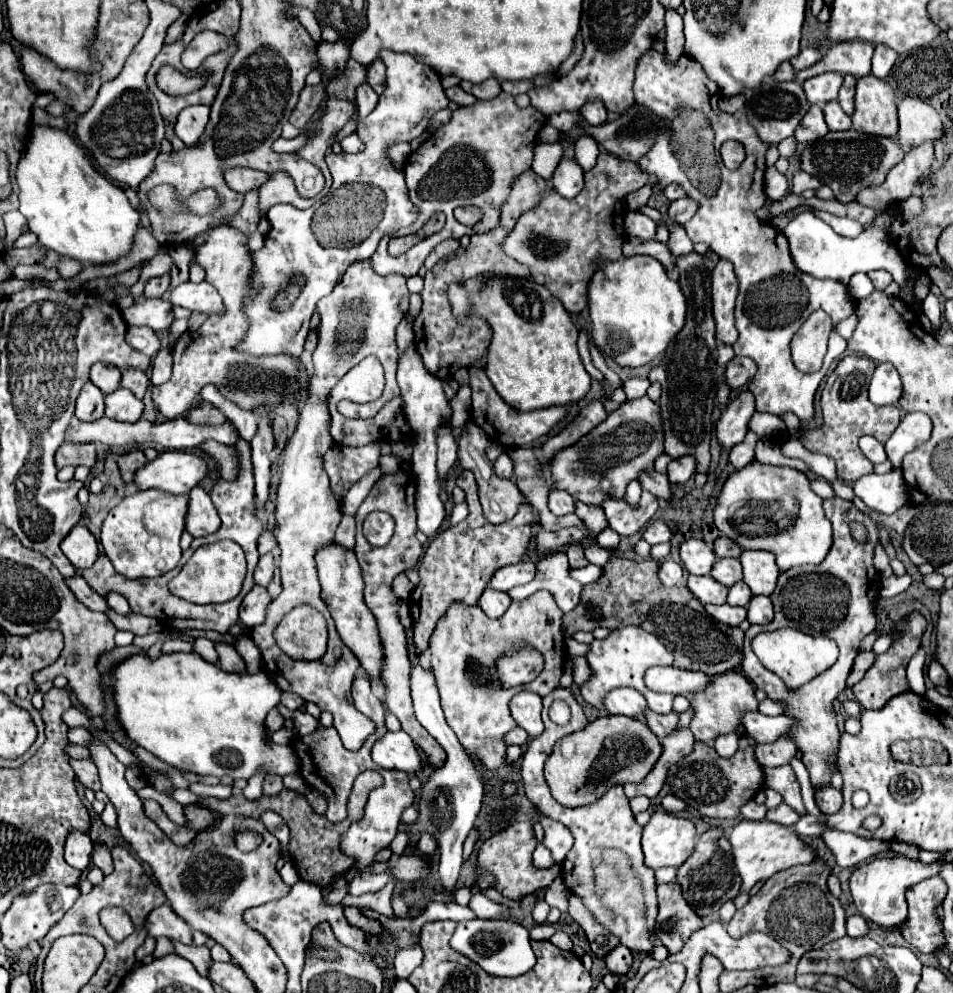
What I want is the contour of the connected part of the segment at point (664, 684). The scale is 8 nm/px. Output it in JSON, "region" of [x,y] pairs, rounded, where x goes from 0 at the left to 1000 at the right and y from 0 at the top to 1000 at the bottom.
{"region":[[[686,671],[686,673],[680,673],[676,679],[676,689],[682,695],[716,699],[716,701],[739,695],[743,685],[745,683],[741,679],[711,675],[707,671]]]}

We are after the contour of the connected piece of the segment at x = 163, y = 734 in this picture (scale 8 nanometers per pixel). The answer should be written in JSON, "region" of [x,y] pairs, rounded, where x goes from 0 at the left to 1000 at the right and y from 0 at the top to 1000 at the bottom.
{"region":[[[170,659],[164,665],[155,661],[136,661],[120,675],[122,687],[122,709],[124,709],[124,723],[145,751],[153,753],[174,769],[201,777],[208,781],[241,781],[243,785],[256,783],[262,785],[267,779],[292,779],[300,781],[313,777],[313,761],[308,759],[306,751],[288,749],[279,739],[279,719],[294,707],[294,695],[288,691],[279,677],[271,679],[239,679],[231,675],[227,669],[216,667],[212,661],[199,659]]]}

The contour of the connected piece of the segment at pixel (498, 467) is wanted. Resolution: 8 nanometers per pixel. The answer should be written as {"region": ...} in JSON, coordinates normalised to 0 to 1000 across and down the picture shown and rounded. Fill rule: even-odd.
{"region":[[[533,457],[523,459],[523,463],[518,465],[518,475],[520,475],[523,481],[537,483],[537,463],[533,461]]]}

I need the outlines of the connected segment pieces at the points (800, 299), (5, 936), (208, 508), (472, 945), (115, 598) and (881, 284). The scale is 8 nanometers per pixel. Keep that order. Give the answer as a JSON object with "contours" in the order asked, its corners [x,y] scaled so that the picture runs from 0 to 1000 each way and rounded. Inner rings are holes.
{"contours":[[[[680,50],[668,62],[664,86],[665,99],[676,111],[686,111],[690,117],[701,119],[703,131],[690,139],[682,153],[672,161],[672,169],[686,175],[693,183],[690,189],[711,183],[724,199],[735,203],[732,216],[718,226],[726,244],[741,244],[756,258],[770,266],[776,282],[776,296],[772,302],[772,328],[776,340],[770,346],[772,359],[785,359],[793,365],[795,373],[785,387],[793,399],[795,415],[823,417],[831,413],[842,425],[854,421],[854,397],[869,369],[877,359],[888,352],[888,342],[872,333],[869,352],[863,373],[854,377],[839,375],[829,361],[829,342],[844,324],[844,316],[863,310],[871,316],[875,328],[896,314],[896,302],[881,284],[858,282],[842,276],[827,252],[827,244],[810,226],[797,224],[789,213],[802,207],[802,155],[808,149],[800,143],[787,127],[781,113],[762,115],[753,109],[756,91],[739,75],[737,66],[724,56],[716,56],[709,64],[701,64],[699,57],[688,50]],[[762,141],[781,143],[783,161],[774,171],[764,171],[756,159],[756,145]],[[829,314],[829,316],[825,316]]],[[[40,892],[36,900],[15,904],[8,918],[2,922],[2,951],[8,957],[23,957],[31,949],[44,947],[50,937],[69,920],[69,916],[80,908],[84,896],[80,892]]],[[[206,489],[199,495],[199,514],[195,520],[195,534],[208,542],[208,540],[218,540],[231,532],[231,520],[220,504],[220,499]]],[[[487,926],[481,928],[474,945],[472,945],[472,955],[495,969],[499,969],[508,979],[516,983],[548,983],[552,981],[560,971],[562,963],[556,953],[556,943],[550,933],[537,926]]],[[[115,596],[112,600],[113,609],[127,619],[135,619],[139,617],[133,604],[122,596]]],[[[915,272],[911,276],[911,280],[915,282],[915,286],[919,288],[919,292],[928,292],[934,284],[936,284],[936,276],[930,272]]]]}

